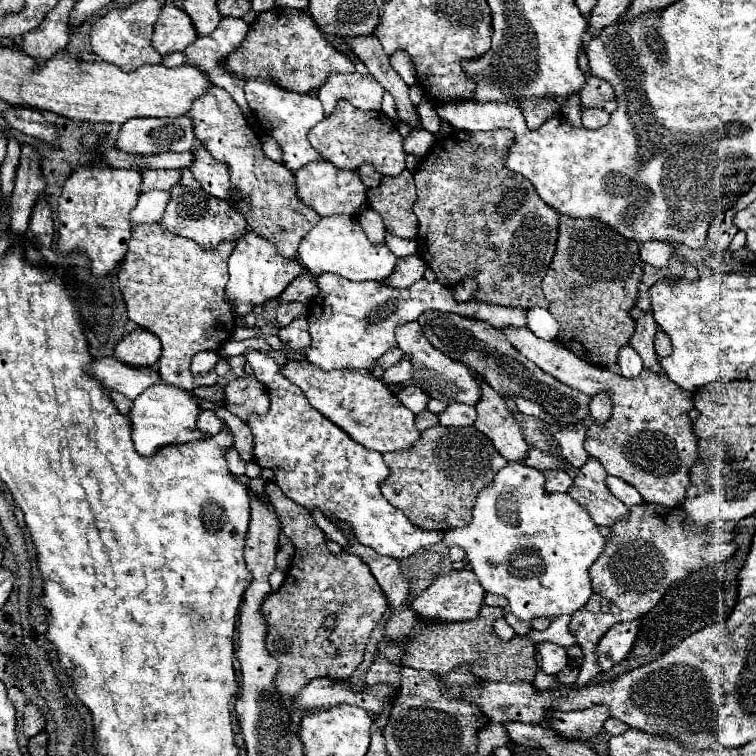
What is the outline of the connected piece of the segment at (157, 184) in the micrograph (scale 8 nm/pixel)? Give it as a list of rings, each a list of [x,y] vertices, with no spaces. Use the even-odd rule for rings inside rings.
[[[142,170],[142,192],[170,190],[180,180],[180,170]]]

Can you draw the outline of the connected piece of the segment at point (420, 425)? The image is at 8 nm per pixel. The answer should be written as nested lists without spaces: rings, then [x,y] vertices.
[[[424,410],[424,412],[420,412],[420,414],[416,416],[416,428],[418,428],[420,432],[424,432],[426,428],[432,428],[432,426],[436,426],[436,424],[438,424],[438,416],[432,414],[432,412],[428,412],[428,410]]]

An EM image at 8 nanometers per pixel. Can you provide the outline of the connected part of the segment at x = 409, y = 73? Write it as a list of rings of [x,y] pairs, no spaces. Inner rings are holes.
[[[398,50],[394,56],[390,56],[390,64],[392,64],[392,68],[402,76],[402,80],[404,80],[408,86],[418,84],[416,70],[414,70],[414,66],[412,66],[410,58],[406,58],[406,52]]]

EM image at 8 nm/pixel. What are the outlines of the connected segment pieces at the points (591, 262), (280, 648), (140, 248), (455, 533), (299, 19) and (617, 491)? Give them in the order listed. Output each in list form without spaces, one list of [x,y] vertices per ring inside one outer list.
[[[560,216],[556,254],[542,280],[550,314],[562,326],[558,342],[588,364],[612,368],[618,360],[618,350],[628,344],[636,328],[628,310],[636,304],[640,280],[642,262],[638,242],[618,236],[616,230],[598,218],[578,220]]]
[[[272,482],[266,484],[266,494],[270,496],[270,502],[280,518],[282,532],[296,548],[282,588],[276,594],[268,594],[262,604],[270,626],[266,646],[268,652],[272,652],[272,656],[280,662],[276,686],[282,696],[292,696],[314,678],[348,678],[362,664],[370,632],[384,616],[388,604],[376,578],[370,574],[370,568],[358,556],[320,550],[326,544],[326,536],[314,524],[308,510],[286,498],[284,492]]]
[[[138,224],[132,230],[128,254],[118,264],[120,292],[126,302],[128,318],[138,326],[150,328],[150,332],[162,340],[162,354],[156,366],[166,384],[184,390],[216,384],[218,374],[214,370],[192,374],[190,362],[198,352],[218,352],[234,334],[236,316],[226,298],[228,258],[234,246],[236,244],[228,240],[204,252],[192,240],[174,236],[160,224]]]
[[[510,462],[494,476],[492,484],[478,494],[472,510],[472,522],[466,528],[454,528],[444,534],[446,546],[462,546],[466,550],[466,560],[482,588],[486,592],[506,596],[508,608],[526,622],[540,616],[554,618],[580,610],[592,596],[588,570],[604,550],[604,536],[590,514],[586,514],[586,508],[574,502],[570,494],[546,492],[544,482],[546,478],[542,470]]]
[[[272,8],[268,14],[260,14],[238,52],[228,56],[226,66],[238,76],[272,80],[278,86],[300,94],[318,90],[332,70],[354,72],[354,64],[328,44],[312,18],[306,12],[292,8]]]
[[[608,476],[608,480],[610,480],[610,492],[612,492],[618,500],[622,500],[626,506],[634,506],[636,502],[642,502],[642,496],[638,494],[638,490],[632,488],[630,484],[626,484],[624,480],[614,478],[614,476]]]

